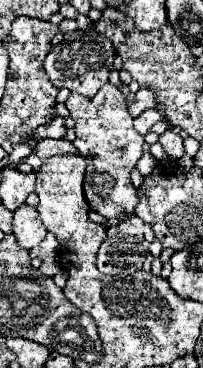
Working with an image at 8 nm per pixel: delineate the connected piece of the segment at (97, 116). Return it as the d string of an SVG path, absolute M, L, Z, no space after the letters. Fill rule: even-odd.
M106 82L92 98L70 94L66 100L66 108L76 122L76 140L72 144L86 158L88 164L84 176L84 196L90 210L102 214L106 220L134 216L138 194L130 180L130 172L142 156L144 136L138 134L132 126L132 116L128 114L124 94L116 86Z

